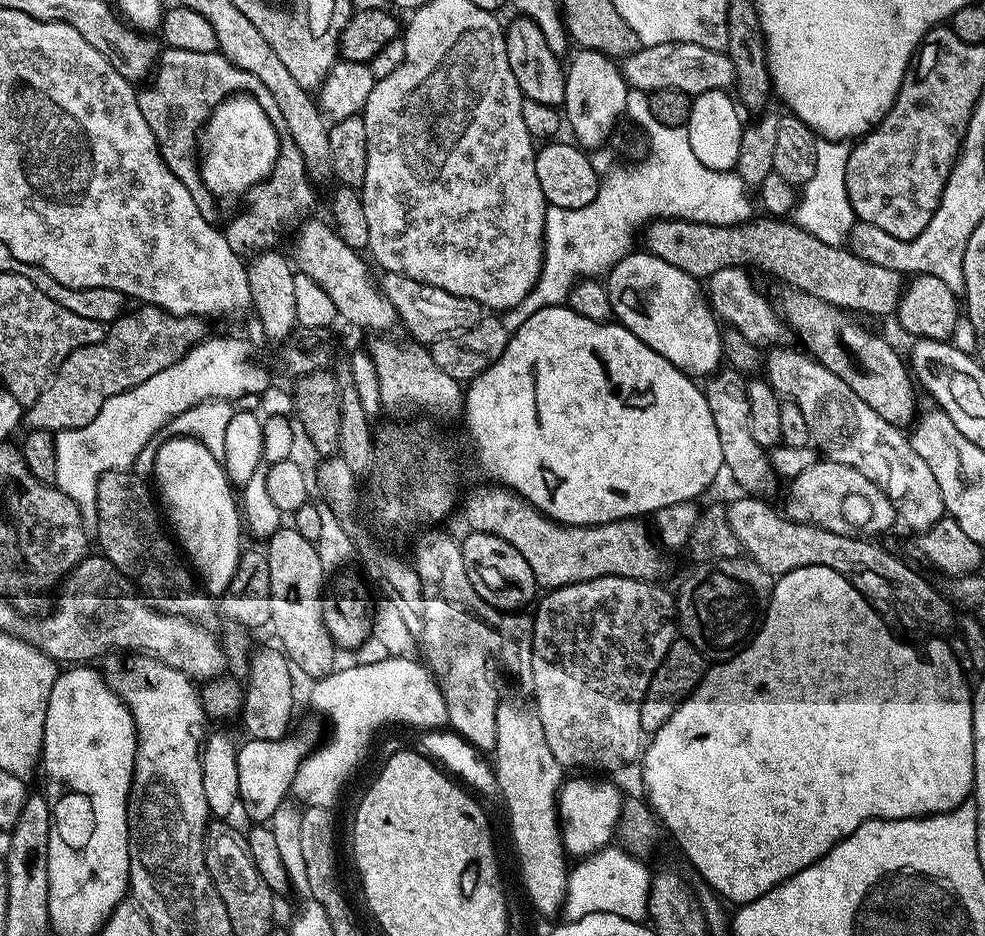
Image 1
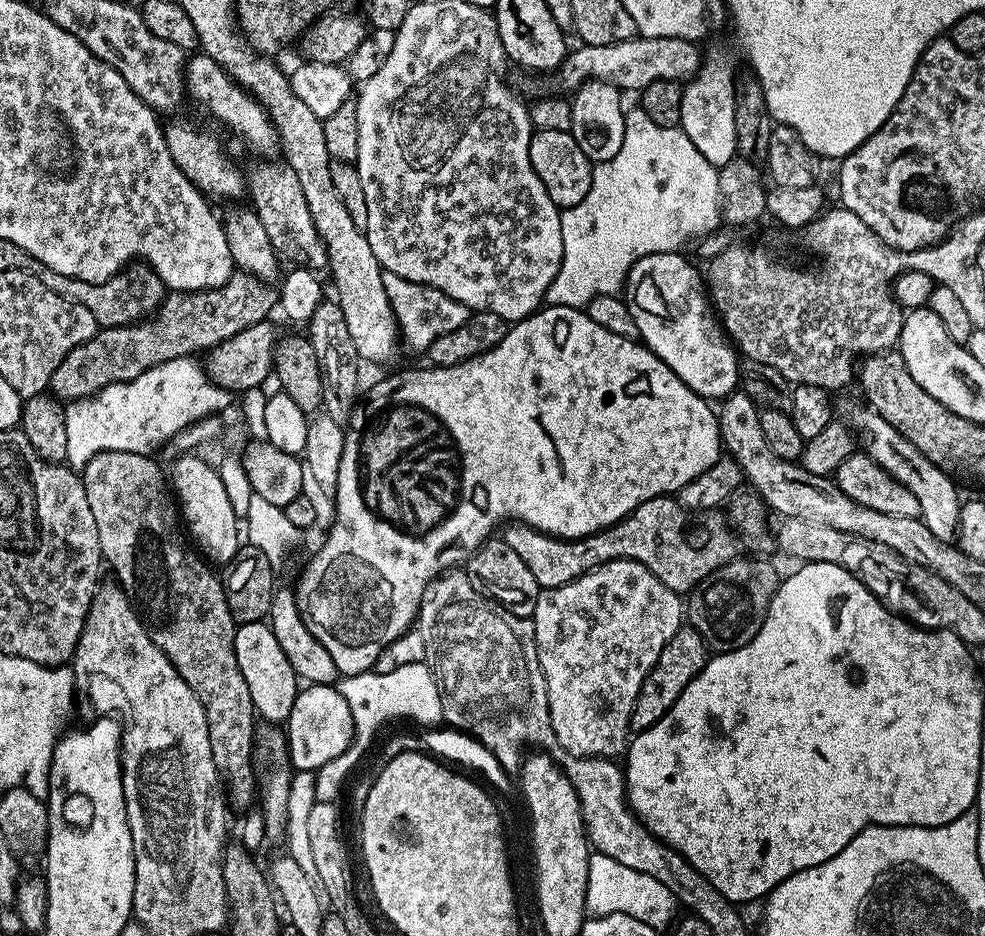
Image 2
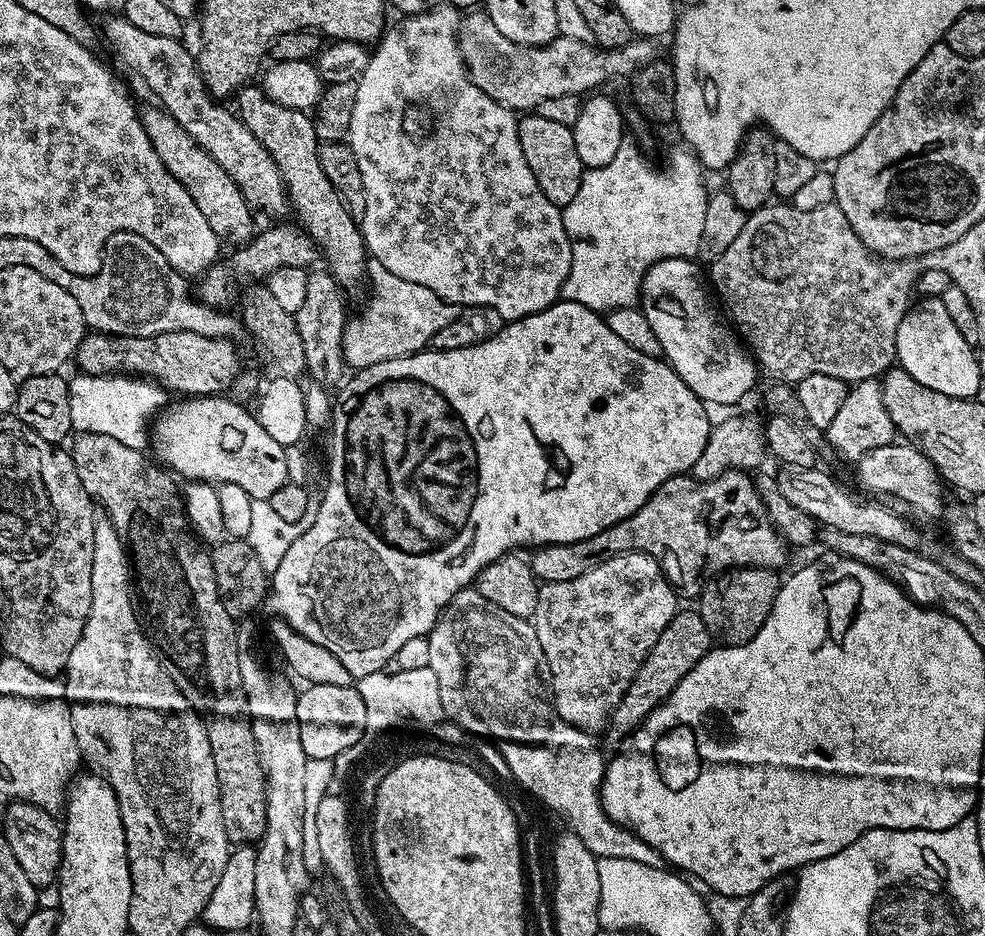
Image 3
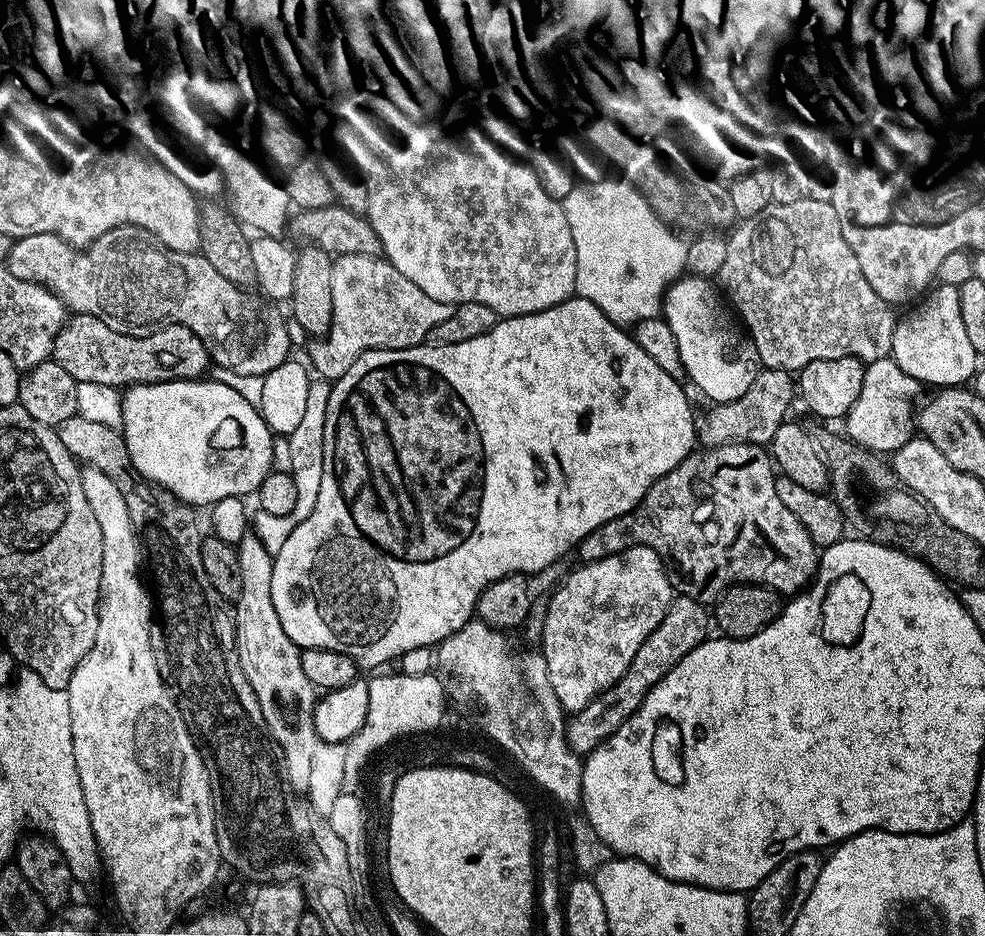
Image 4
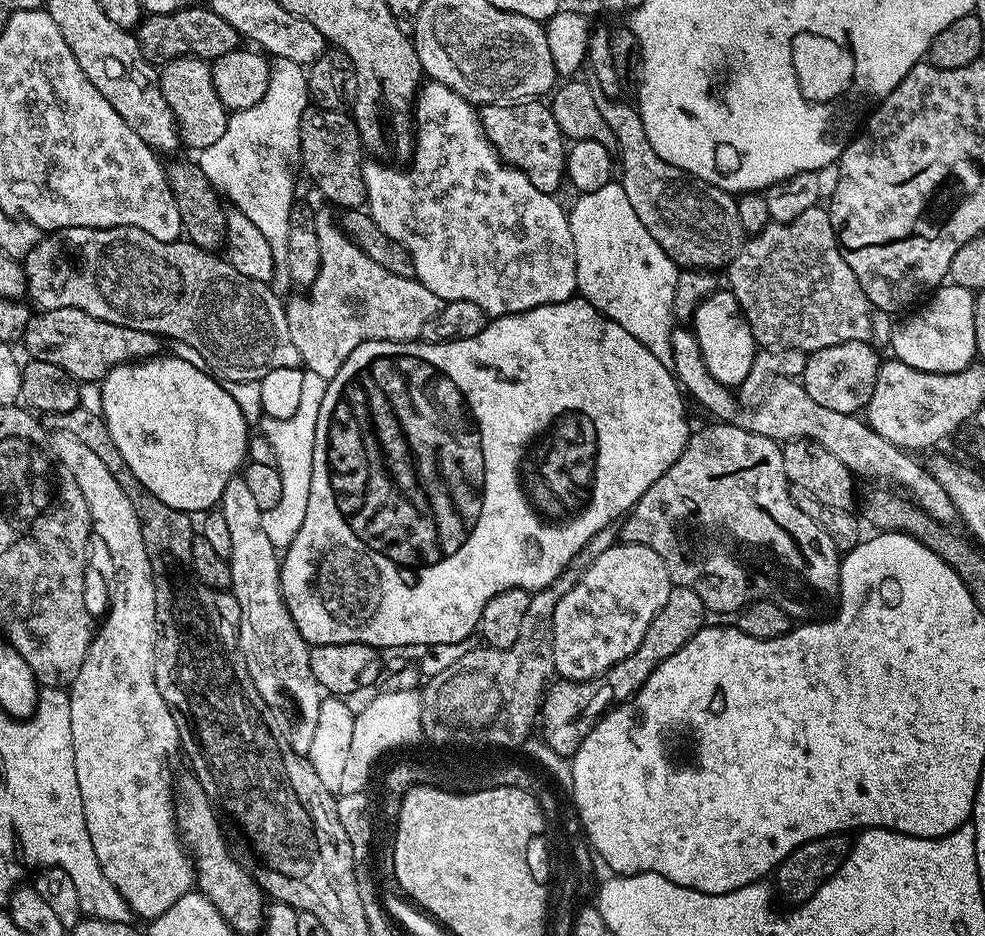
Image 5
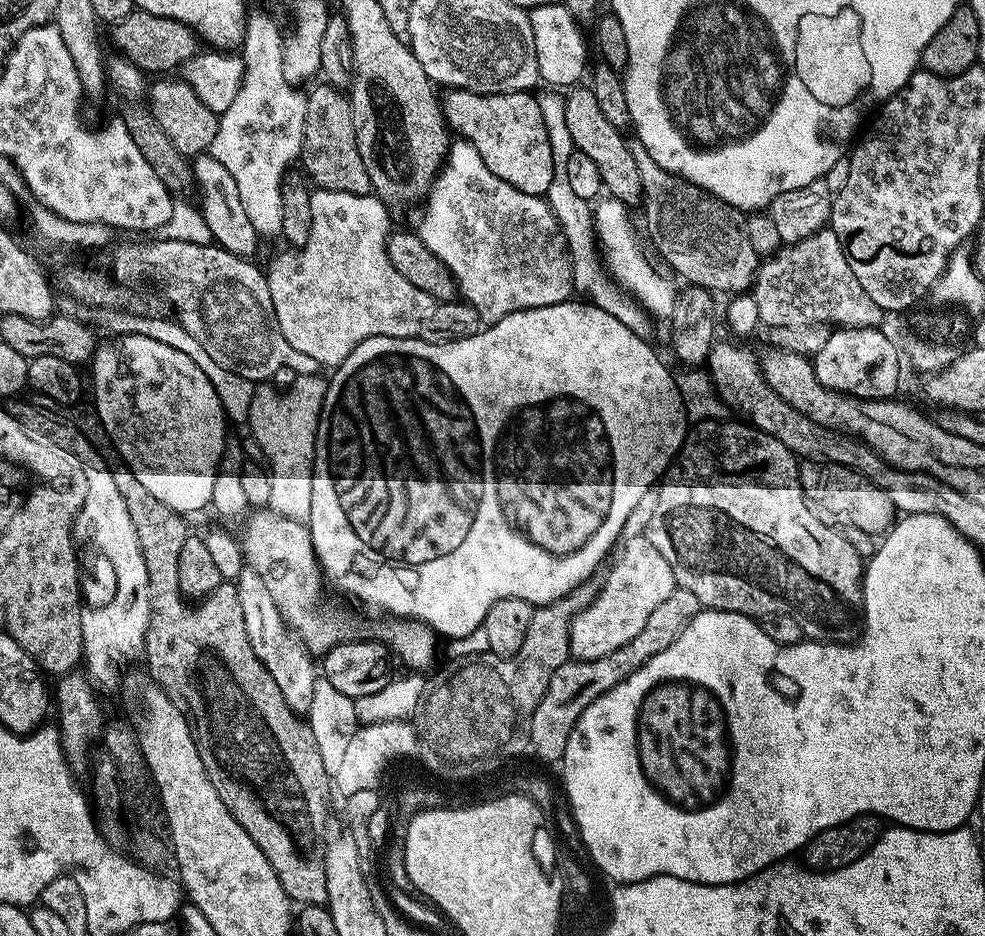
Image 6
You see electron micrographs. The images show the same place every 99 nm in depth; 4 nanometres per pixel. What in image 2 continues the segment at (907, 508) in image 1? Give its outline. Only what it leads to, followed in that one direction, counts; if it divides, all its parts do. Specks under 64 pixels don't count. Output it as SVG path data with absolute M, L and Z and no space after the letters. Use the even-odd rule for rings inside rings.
M863 403L860 404L845 406L843 423L855 433L859 443L860 440L864 443L862 448L868 457L885 468L902 486L906 486L910 494L914 494L920 507L918 518L924 523L926 530L930 530L930 534L934 534L934 538L939 540L955 541L962 500L962 496L956 493L956 484L952 481L955 479L945 469L927 460L910 441L898 434L898 430L894 430L894 426L890 426L890 422L886 422Z

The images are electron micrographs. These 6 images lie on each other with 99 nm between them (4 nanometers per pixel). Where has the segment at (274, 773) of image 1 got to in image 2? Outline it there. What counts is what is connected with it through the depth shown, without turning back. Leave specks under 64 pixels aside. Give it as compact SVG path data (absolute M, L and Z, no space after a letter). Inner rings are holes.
M311 684L303 687L286 721L286 756L295 771L313 771L343 754L354 739L353 712L335 685Z

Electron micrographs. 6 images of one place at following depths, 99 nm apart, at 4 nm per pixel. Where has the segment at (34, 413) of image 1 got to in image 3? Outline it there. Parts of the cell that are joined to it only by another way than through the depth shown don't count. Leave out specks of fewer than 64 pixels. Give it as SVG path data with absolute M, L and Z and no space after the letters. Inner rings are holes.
M276 222L273 228L268 228L264 233L261 231L247 246L241 247L233 256L225 255L223 259L212 265L211 269L199 277L200 292L198 288L198 299L203 304L213 306L224 306L232 296L232 284L239 280L260 282L267 277L269 272L279 268L303 268L311 269L312 264L318 260L318 247L312 237L299 226L291 228L288 224Z

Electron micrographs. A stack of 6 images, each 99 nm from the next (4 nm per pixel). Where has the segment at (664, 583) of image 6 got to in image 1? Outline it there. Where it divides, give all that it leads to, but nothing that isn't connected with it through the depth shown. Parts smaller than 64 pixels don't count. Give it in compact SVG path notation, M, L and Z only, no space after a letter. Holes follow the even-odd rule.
M603 576L590 582L578 582L570 586L551 589L539 597L535 605L536 616L532 620L532 682L531 691L536 691L534 707L542 722L542 730L546 734L546 743L550 745L550 754L560 763L561 768L605 768L612 772L615 768L624 768L641 759L642 756L642 722L640 711L646 698L646 690L658 670L658 666L666 658L673 640L678 636L678 621L676 619L676 602L673 593L659 588L659 583L650 580L635 580L625 576Z

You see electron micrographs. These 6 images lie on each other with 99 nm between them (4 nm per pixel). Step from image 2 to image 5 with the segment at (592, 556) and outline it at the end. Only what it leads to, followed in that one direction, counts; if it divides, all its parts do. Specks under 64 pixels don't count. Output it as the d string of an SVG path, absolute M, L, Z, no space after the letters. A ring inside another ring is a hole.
M727 422L708 423L712 424L698 429L697 432L695 429L689 435L682 454L673 462L670 470L666 470L666 474L662 474L662 478L658 478L654 482L654 486L650 486L646 490L646 494L642 494L642 498L632 507L631 512L623 517L622 523L619 525L620 540L626 544L650 546L650 550L654 550L654 554L658 554L658 558L662 558L662 562L666 562L666 570L670 574L673 585L677 588L694 590L694 594L698 594L698 598L702 598L704 607L709 613L732 612L731 614L736 614L747 604L753 604L756 600L769 600L778 606L782 606L782 610L786 610L786 614L790 617L815 617L820 614L815 614L815 612L820 612L827 606L832 592L834 594L840 592L841 549L820 520L816 521L814 517L807 516L788 497L790 485L786 478L786 466L782 462L784 450L777 441L766 438L762 434L754 434L745 428L739 428L736 424Z

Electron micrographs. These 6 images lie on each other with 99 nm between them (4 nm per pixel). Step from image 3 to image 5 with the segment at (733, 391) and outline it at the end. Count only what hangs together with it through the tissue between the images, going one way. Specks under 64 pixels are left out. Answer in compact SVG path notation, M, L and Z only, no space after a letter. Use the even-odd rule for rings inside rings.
M717 290L705 298L690 321L706 370L720 384L740 386L750 374L751 364L755 362L758 345L740 303L734 298L731 290Z

